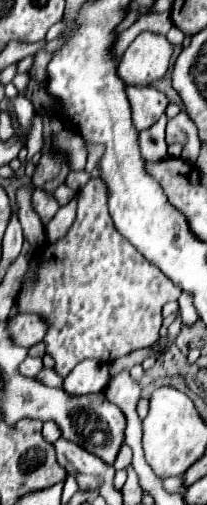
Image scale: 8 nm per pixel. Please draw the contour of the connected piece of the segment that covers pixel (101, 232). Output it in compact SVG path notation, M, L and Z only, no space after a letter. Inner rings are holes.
M91 179L79 191L77 201L77 217L73 227L57 243L45 245L45 255L39 265L31 261L29 273L17 297L19 313L37 313L49 321L51 329L45 335L45 345L47 353L55 359L55 371L61 377L67 377L71 369L85 359L113 363L131 351L153 349L159 343L159 329L163 321L161 307L181 295L179 287L175 287L157 267L149 265L143 255L115 231L107 211L107 187L101 179ZM33 271L37 271L35 285L29 281Z

